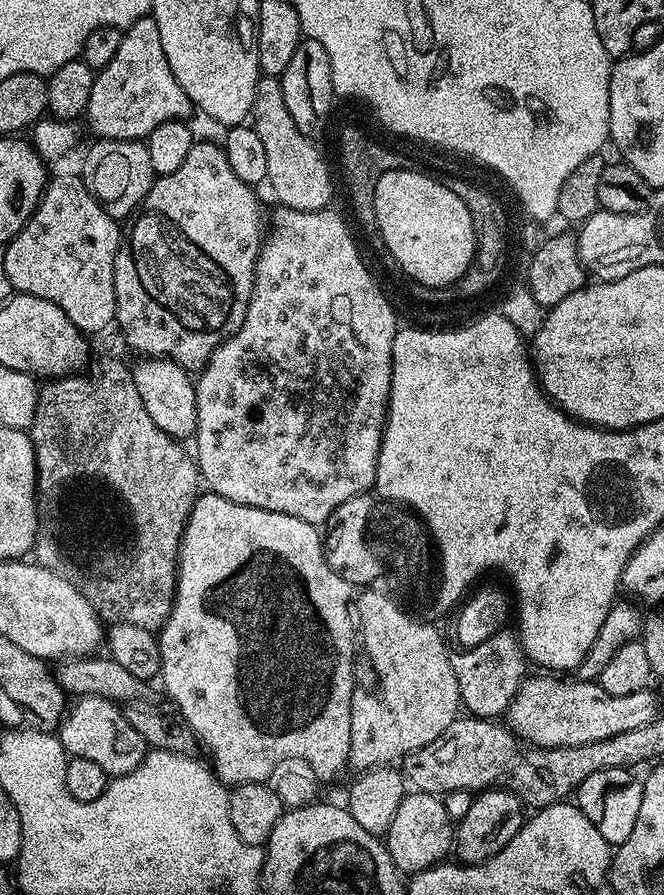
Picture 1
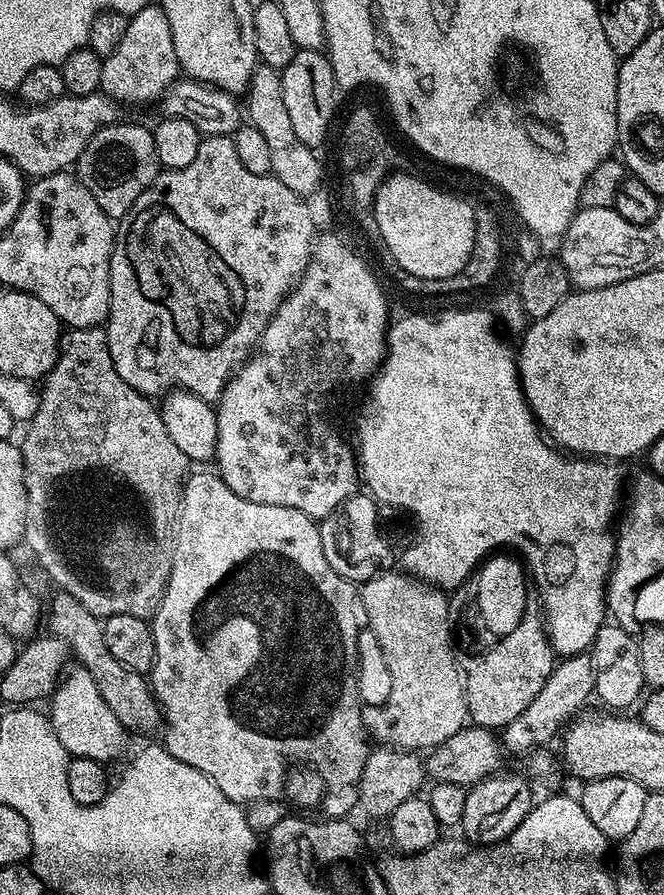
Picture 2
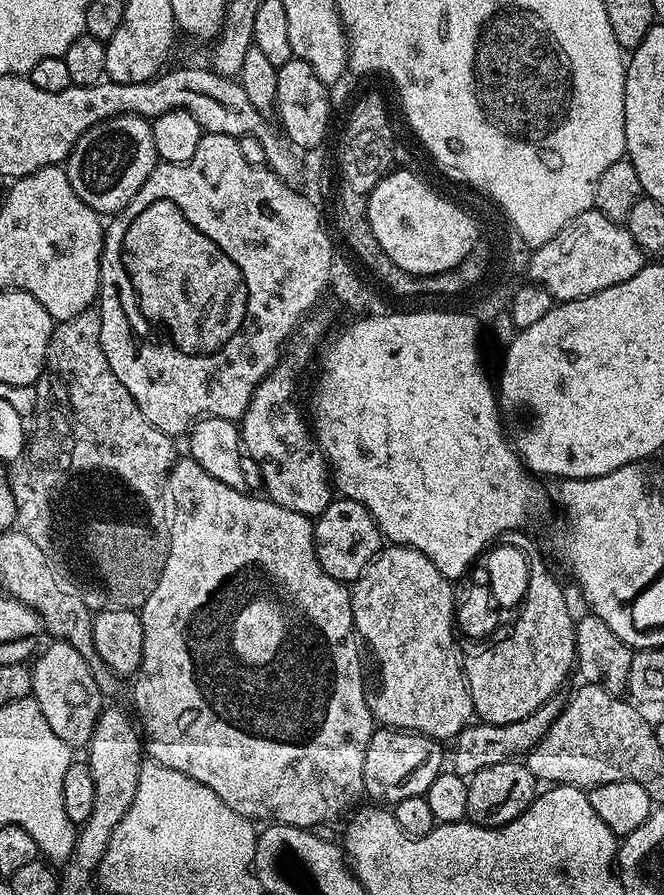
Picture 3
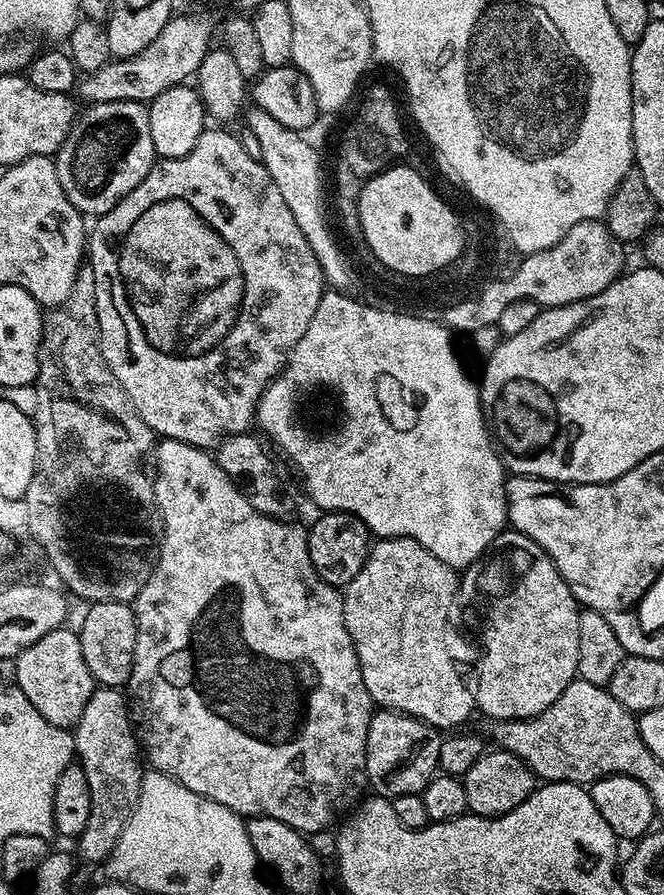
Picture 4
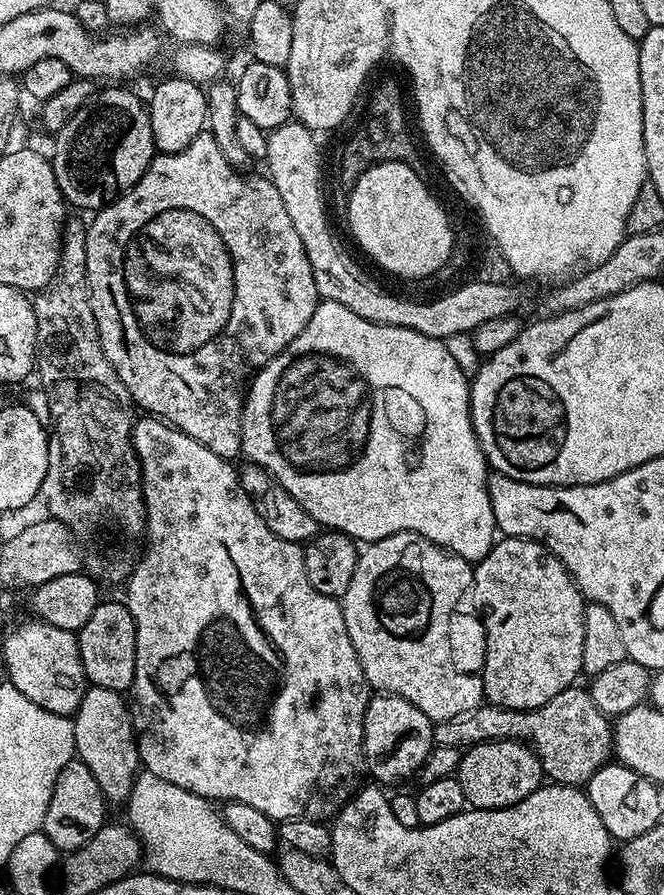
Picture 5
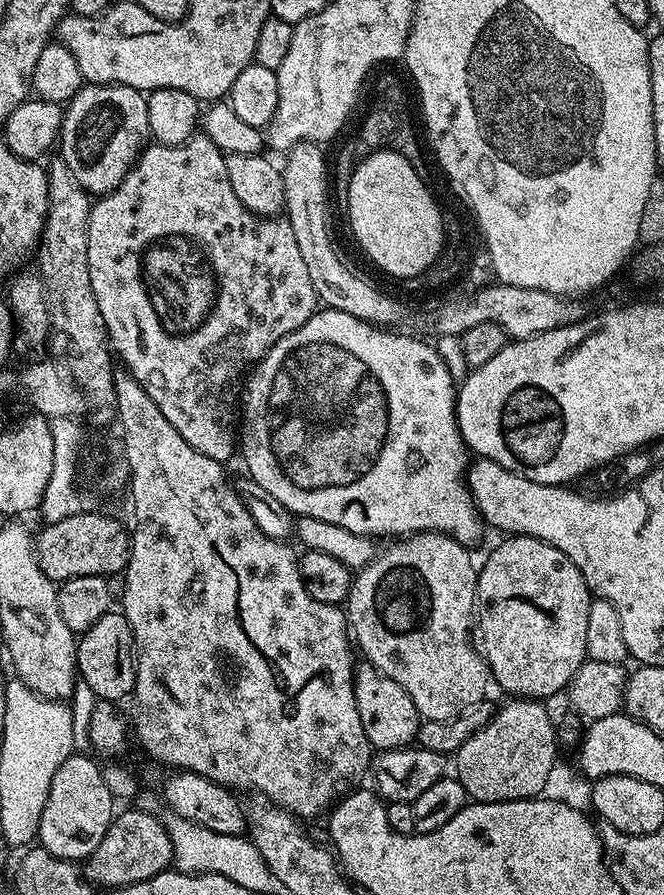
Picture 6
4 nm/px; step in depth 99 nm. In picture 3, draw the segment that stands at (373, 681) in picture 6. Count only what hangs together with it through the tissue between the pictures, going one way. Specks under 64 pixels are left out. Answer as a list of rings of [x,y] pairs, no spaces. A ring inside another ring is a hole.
[[[383,726],[377,727],[370,738],[370,746],[366,746],[366,762],[362,762],[362,778],[364,779],[364,790],[369,797],[373,796],[373,801],[383,802],[388,806],[395,806],[398,802],[402,802],[402,798],[414,798],[415,796],[425,795],[430,789],[430,784],[445,771],[446,768],[446,748],[441,741],[435,740],[432,736],[424,736],[420,732],[405,732],[399,728],[385,728]]]

